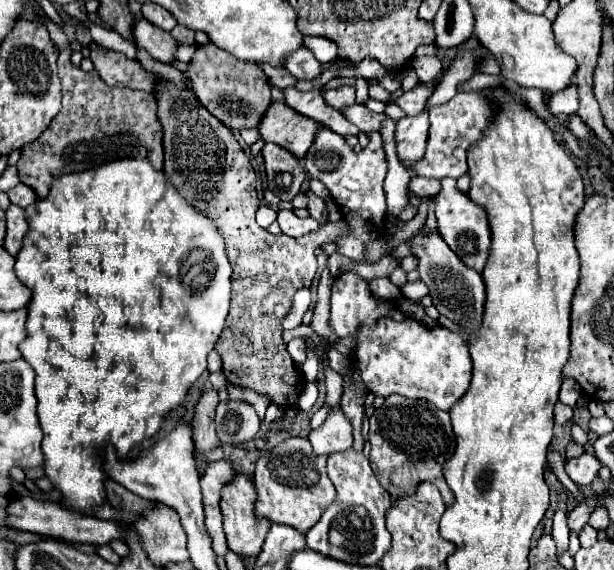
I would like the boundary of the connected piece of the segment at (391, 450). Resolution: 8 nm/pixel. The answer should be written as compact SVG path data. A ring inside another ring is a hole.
M402 395L386 397L380 409L370 415L370 461L380 485L394 497L412 495L416 485L422 481L434 483L446 505L454 503L454 493L444 481L442 465L452 457L456 447L456 437L452 431L448 411L436 409L424 399L406 399Z

